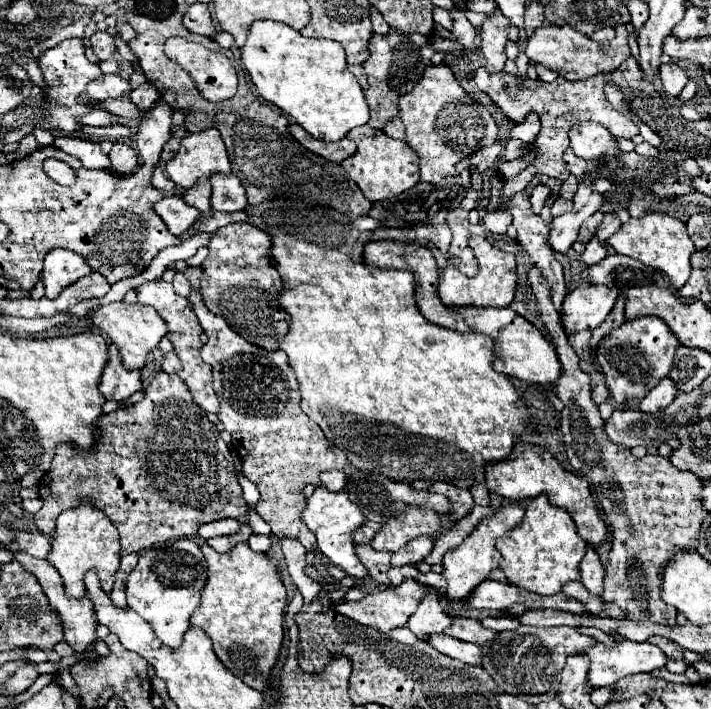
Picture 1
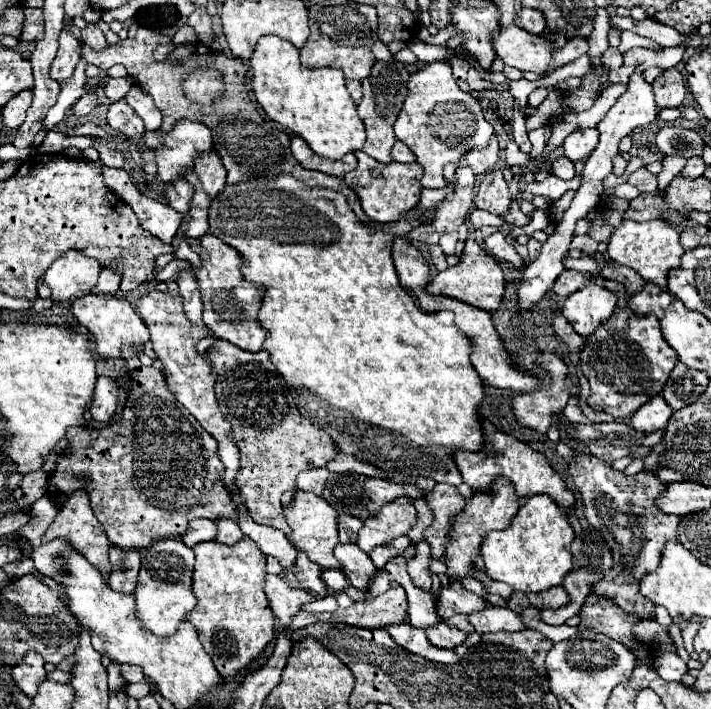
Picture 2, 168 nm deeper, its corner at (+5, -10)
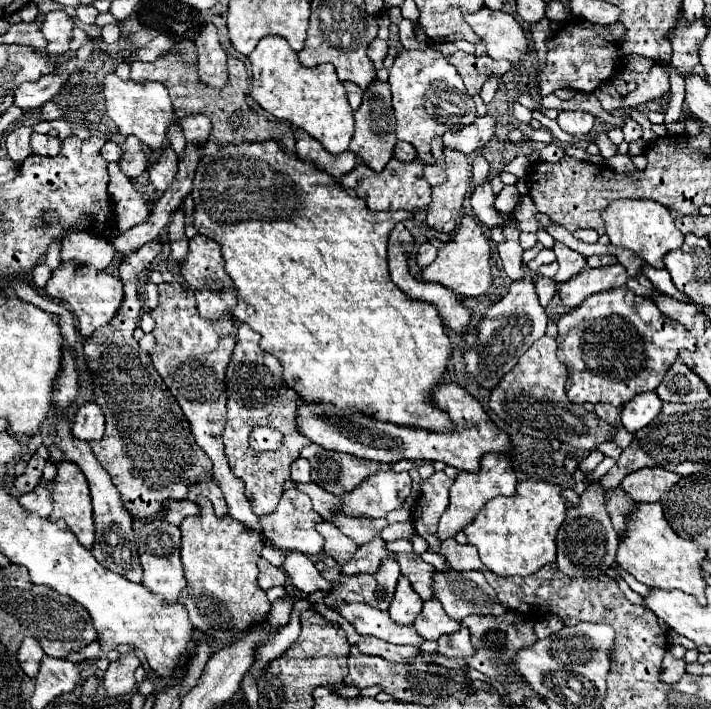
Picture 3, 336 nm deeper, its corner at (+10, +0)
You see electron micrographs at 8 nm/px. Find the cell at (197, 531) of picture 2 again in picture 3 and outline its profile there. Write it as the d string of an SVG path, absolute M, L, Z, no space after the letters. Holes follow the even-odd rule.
M168 501L166 503L168 509L164 511L164 517L168 523L180 527L180 523L186 519L186 517L198 517L200 515L200 507L192 501Z

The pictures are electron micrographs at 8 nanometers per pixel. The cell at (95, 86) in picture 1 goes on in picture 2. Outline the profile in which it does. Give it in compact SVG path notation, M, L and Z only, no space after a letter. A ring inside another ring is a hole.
M85 93L73 107L71 107L71 115L75 117L83 117L89 115L91 109L97 107L97 95L95 93Z

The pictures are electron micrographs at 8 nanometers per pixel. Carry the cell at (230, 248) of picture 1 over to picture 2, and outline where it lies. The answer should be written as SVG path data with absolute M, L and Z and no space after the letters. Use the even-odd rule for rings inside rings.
M209 233L201 237L201 269L197 271L197 283L203 299L203 321L205 325L217 335L219 339L225 339L245 351L261 351L263 341L267 339L267 331L259 325L253 315L257 315L261 307L263 291L259 285L249 283L241 275L241 255L231 249L225 243L219 243L217 237L211 237Z

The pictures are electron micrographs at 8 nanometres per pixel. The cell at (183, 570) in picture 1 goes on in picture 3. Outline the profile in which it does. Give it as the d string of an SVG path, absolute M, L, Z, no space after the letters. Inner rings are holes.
M162 517L146 521L138 533L136 547L138 547L140 563L144 569L142 585L148 587L152 593L162 595L164 603L178 601L182 589L186 587L186 579L182 573L182 563L180 563L180 529L166 523Z

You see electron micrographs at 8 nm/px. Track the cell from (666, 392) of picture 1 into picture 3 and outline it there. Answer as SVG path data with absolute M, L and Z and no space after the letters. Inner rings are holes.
M654 391L640 393L622 407L620 423L630 433L636 433L638 429L646 427L660 413L660 409L662 409L662 399Z

